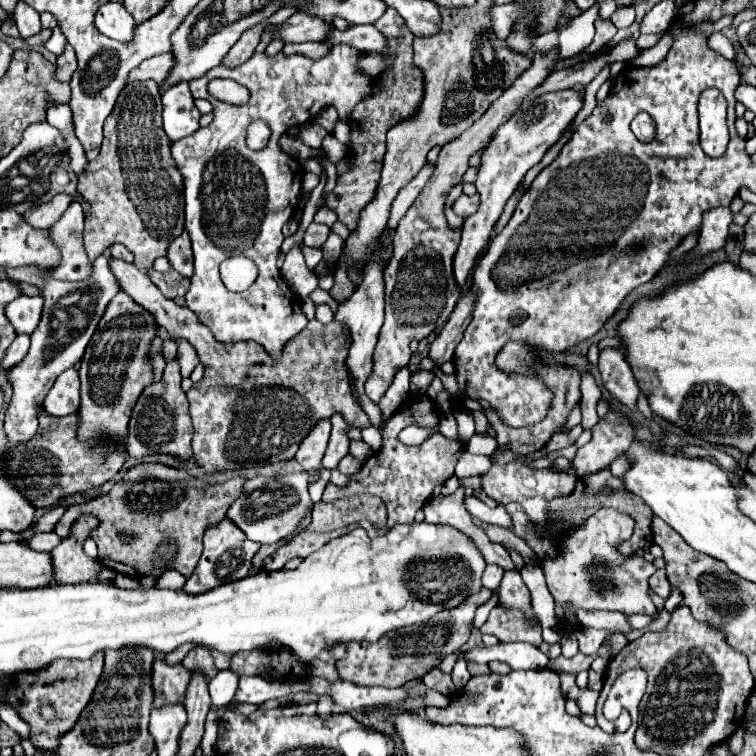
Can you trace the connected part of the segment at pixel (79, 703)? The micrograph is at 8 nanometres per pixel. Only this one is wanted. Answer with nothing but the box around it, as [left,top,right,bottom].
[6,652,104,750]

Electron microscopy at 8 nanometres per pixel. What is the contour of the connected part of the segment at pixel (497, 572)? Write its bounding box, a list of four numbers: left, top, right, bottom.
[482,564,504,590]

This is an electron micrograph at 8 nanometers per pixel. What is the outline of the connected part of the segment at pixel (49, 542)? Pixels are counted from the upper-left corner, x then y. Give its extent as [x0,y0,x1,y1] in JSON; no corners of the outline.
[26,532,62,552]

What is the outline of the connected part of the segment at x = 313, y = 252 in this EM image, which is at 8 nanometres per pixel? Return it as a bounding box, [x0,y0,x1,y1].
[302,246,322,268]

